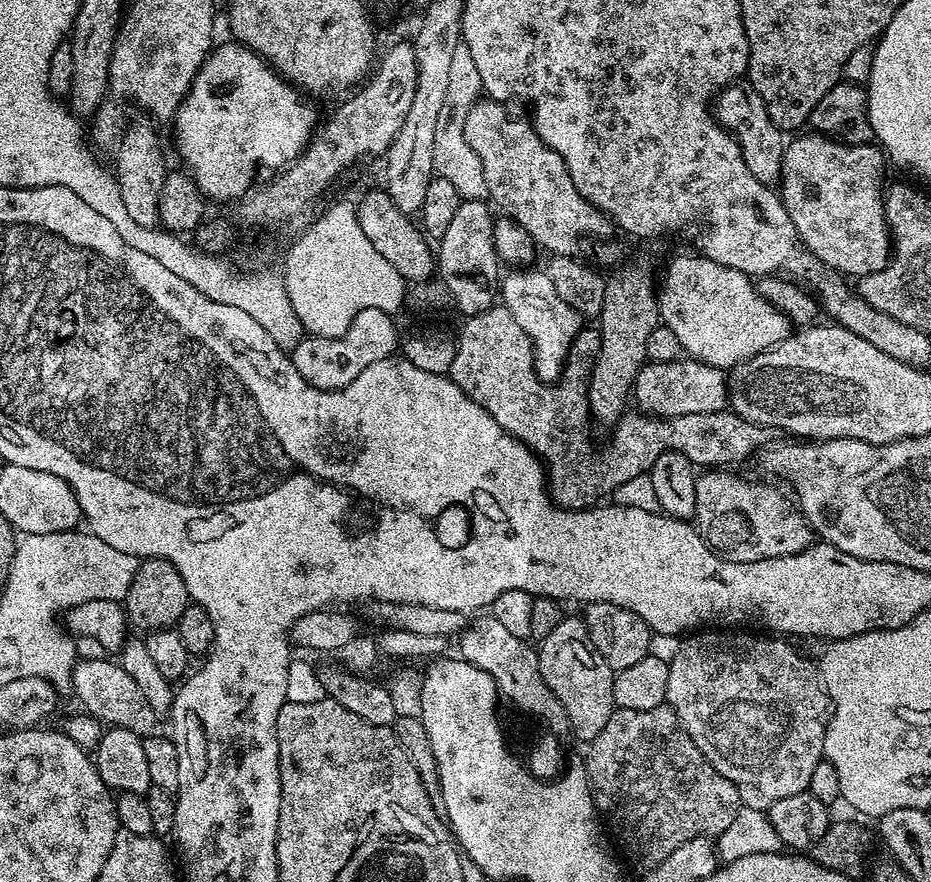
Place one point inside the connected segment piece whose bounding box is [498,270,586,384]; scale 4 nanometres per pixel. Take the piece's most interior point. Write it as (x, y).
(552, 325)

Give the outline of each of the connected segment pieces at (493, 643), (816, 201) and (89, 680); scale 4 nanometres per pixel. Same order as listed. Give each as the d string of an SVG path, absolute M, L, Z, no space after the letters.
M480 614L476 618L473 624L471 621L464 631L459 633L459 659L470 662L478 666L478 670L490 674L490 678L496 683L497 693L503 699L505 696L514 707L521 708L528 716L537 716L542 723L548 724L544 726L547 726L556 736L567 737L570 725L566 706L562 706L562 702L558 702L556 695L546 686L540 673L540 657L537 649L528 640L510 634L510 630L505 630L502 622L498 622L498 618L490 614Z
M808 130L793 135L785 143L778 181L780 201L786 206L786 214L790 214L790 222L794 222L801 242L827 268L833 268L845 278L874 274L885 268L892 255L882 184L880 188L884 164L883 151L872 142L845 144Z
M108 658L94 661L79 659L72 668L72 692L84 706L87 715L113 727L122 727L136 733L141 738L151 735L155 731L158 715L150 704L146 702L142 692L132 677L121 667L118 662Z

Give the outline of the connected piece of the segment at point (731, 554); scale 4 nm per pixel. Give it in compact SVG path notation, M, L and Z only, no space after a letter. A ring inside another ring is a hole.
M704 470L696 477L695 527L705 542L721 556L734 562L758 562L779 556L792 556L813 543L814 533L808 520L772 484L759 484L744 476L735 476L732 470Z

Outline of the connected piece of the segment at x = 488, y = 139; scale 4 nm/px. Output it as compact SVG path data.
M480 98L464 112L466 142L482 162L488 195L496 199L495 207L522 225L545 253L554 256L576 256L584 236L614 232L608 217L578 194L563 158L544 145L527 119L511 116L508 108L499 100Z

